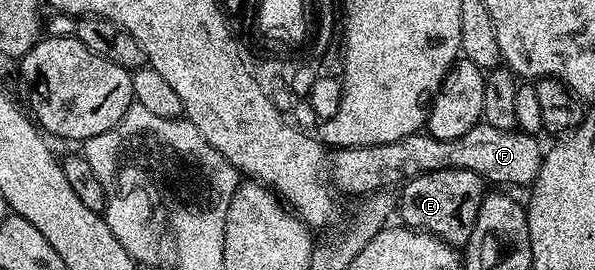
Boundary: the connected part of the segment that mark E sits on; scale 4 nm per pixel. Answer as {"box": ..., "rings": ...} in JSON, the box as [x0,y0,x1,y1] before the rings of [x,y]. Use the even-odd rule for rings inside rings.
{"box":[399,168,487,246],"rings":[[[448,168],[428,172],[414,180],[406,180],[400,192],[399,216],[401,212],[400,223],[404,227],[415,232],[426,232],[445,244],[463,246],[471,238],[479,206],[487,195],[487,184],[479,174],[471,170]]]}

